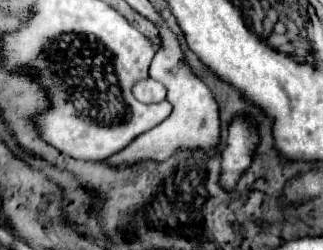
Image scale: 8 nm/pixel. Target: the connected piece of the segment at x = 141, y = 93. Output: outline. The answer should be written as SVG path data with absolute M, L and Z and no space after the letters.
M148 77L134 85L134 97L142 103L160 103L166 97L166 89L162 83Z

